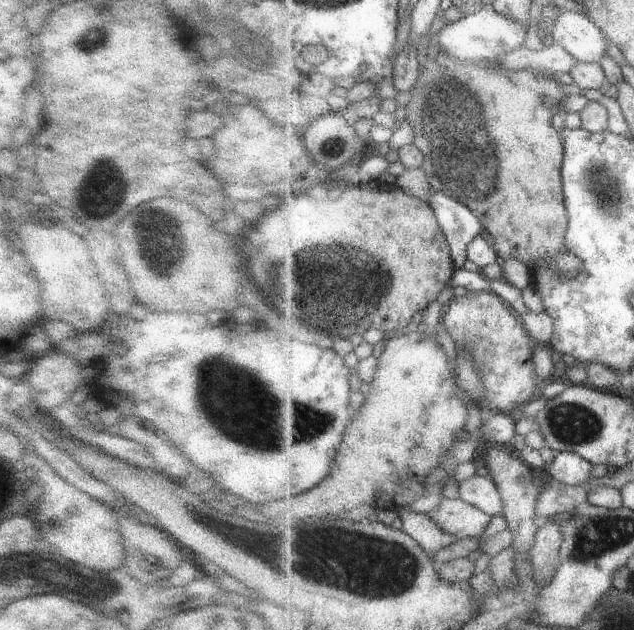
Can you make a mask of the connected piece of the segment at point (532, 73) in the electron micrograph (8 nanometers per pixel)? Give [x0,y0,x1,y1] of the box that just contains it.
[407,50,585,277]

